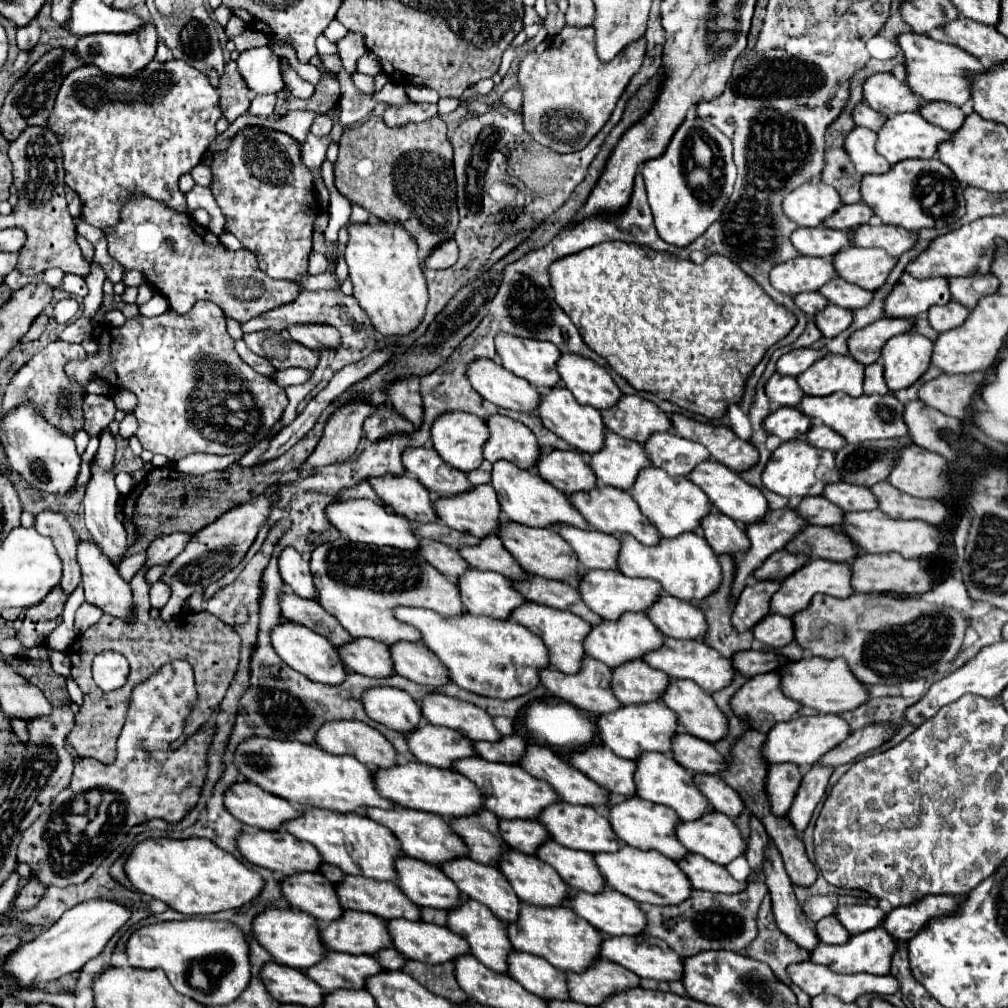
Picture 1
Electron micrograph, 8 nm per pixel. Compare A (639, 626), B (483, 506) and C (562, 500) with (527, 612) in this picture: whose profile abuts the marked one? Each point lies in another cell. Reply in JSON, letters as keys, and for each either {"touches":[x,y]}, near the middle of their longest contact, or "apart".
{"A":{"touches":[584,642]},"B":"apart","C":"apart"}

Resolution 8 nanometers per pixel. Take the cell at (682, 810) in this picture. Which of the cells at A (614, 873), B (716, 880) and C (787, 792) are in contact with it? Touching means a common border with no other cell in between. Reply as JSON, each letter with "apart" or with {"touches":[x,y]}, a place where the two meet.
{"A":"apart","B":"apart","C":"apart"}

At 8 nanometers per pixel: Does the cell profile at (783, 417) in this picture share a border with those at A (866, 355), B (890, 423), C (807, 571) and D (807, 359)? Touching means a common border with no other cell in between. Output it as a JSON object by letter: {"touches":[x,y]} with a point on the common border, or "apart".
{"A":"apart","B":{"touches":[805,414]},"C":"apart","D":"apart"}

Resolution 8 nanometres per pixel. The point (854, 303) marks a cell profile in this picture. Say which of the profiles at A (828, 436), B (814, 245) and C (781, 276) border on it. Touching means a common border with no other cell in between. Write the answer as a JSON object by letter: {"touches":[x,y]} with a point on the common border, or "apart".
{"A":"apart","B":"apart","C":{"touches":[826,283]}}

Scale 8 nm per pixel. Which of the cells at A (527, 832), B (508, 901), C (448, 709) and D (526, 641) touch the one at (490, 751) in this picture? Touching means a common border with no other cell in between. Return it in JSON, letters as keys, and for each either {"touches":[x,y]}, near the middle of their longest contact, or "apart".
{"A":"apart","B":"apart","C":{"touches":[488,741]},"D":"apart"}

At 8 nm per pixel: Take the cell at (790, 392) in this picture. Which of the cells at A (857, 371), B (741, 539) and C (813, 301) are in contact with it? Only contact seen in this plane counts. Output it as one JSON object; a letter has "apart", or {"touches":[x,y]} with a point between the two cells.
{"A":{"touches":[800,386]},"B":"apart","C":"apart"}

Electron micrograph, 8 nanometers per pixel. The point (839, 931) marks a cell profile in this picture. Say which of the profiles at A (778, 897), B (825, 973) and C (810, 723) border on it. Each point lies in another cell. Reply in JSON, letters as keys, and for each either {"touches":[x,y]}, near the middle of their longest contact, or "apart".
{"A":{"touches":[816,933]},"B":"apart","C":"apart"}

